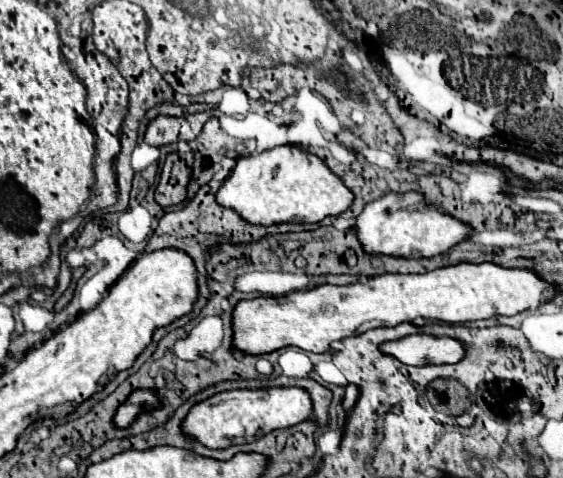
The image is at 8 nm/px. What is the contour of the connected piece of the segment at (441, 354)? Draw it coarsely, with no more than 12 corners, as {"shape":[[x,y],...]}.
{"shape":[[414,334],[380,346],[410,366],[454,364],[454,338]]}

